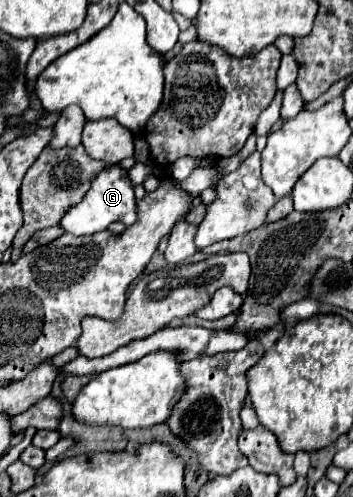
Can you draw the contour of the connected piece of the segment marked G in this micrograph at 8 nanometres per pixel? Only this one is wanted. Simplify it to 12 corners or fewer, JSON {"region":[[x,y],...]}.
{"region":[[119,166],[101,170],[57,226],[91,236],[135,220],[133,186]]}

